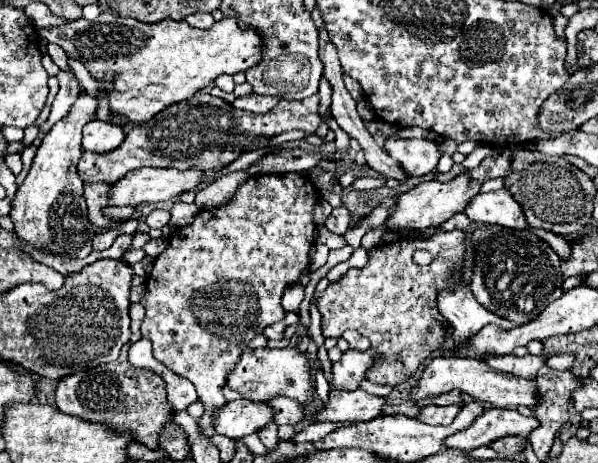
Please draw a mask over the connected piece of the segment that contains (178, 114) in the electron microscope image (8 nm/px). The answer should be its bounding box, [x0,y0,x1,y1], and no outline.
[76,92,320,184]

